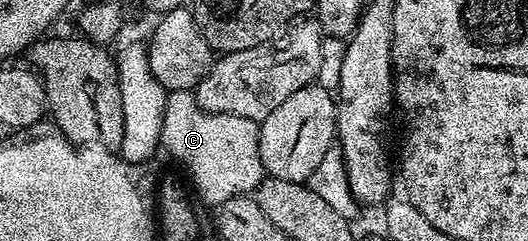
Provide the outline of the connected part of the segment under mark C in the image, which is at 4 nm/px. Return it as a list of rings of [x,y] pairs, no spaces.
[[[191,90],[173,91],[167,93],[160,145],[185,168],[193,182],[191,186],[196,197],[198,194],[211,208],[217,208],[223,202],[229,201],[231,197],[248,195],[256,191],[258,185],[264,180],[265,171],[262,159],[259,158],[259,128],[260,123],[253,119],[203,111]]]

